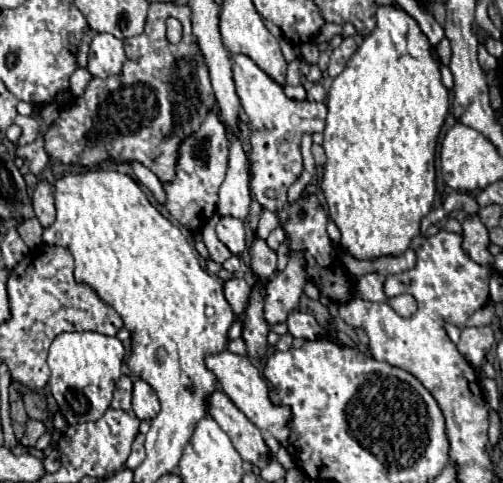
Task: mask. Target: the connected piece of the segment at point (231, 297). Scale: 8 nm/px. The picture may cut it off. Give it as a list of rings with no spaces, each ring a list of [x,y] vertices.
[[[233,277],[233,279],[225,281],[225,299],[229,301],[235,315],[241,315],[245,311],[247,301],[249,301],[249,293],[251,293],[251,287],[247,285],[245,279]]]

